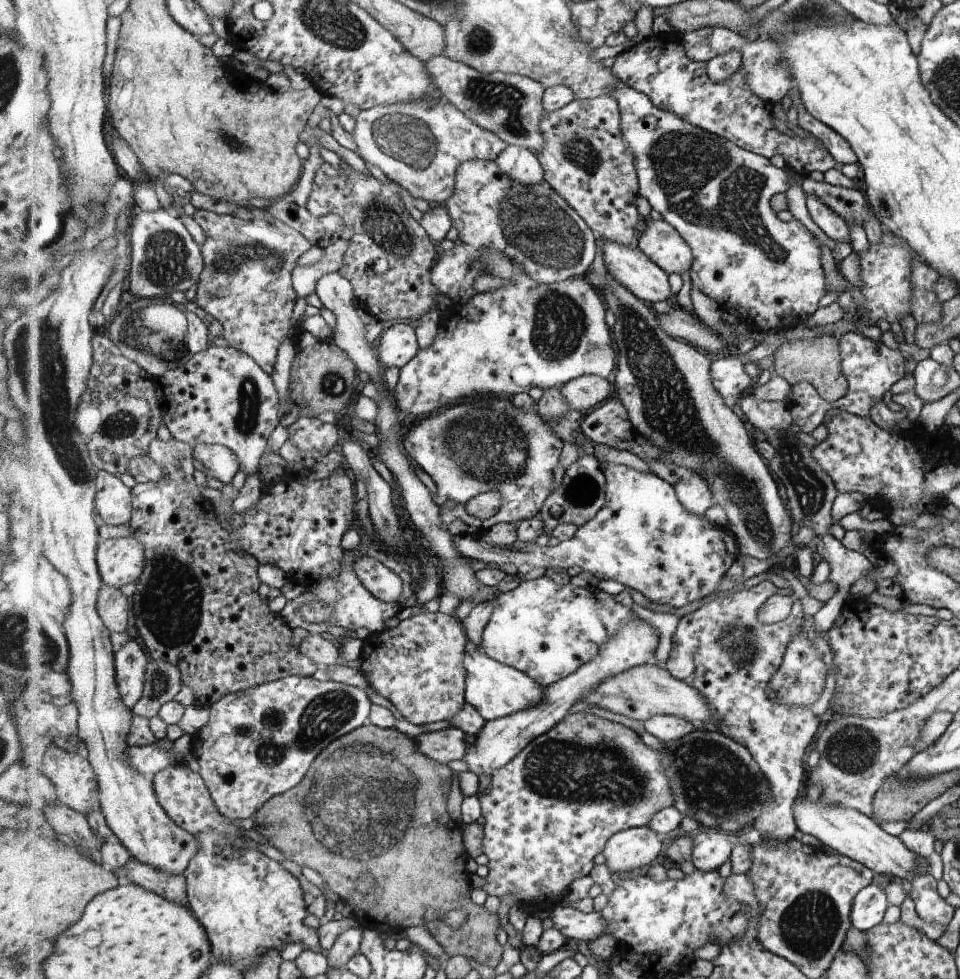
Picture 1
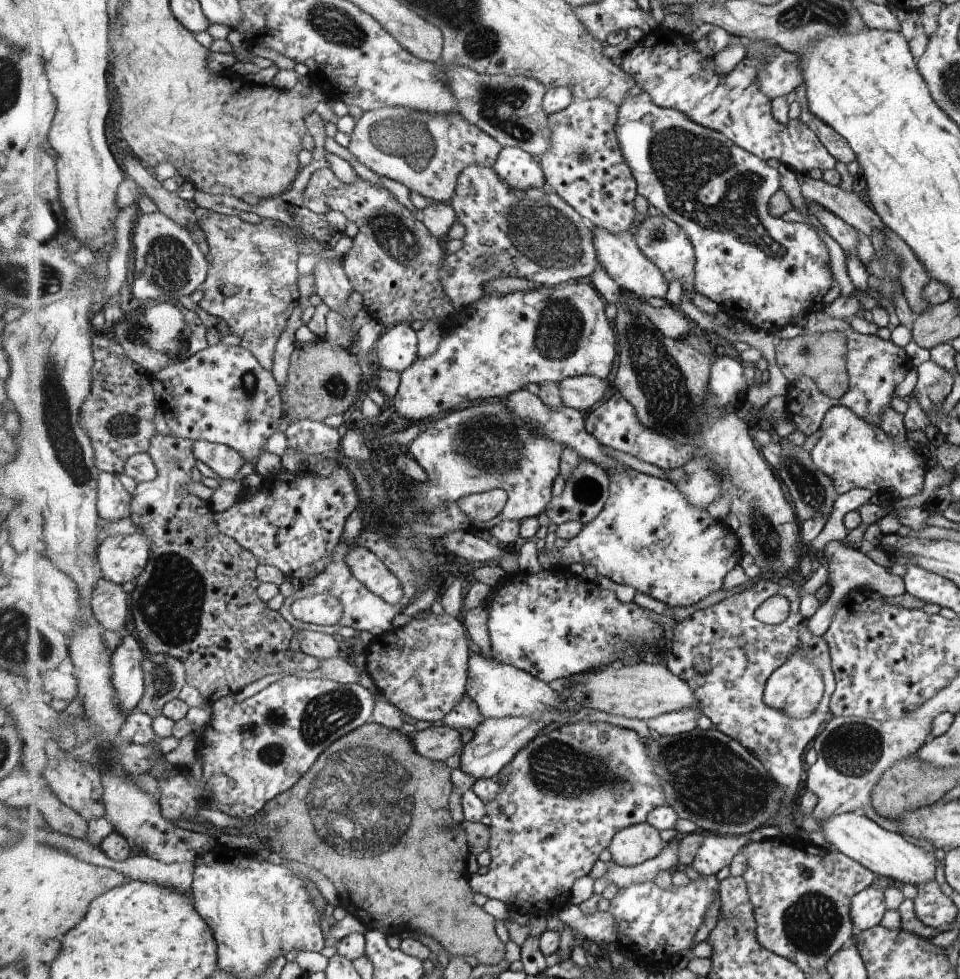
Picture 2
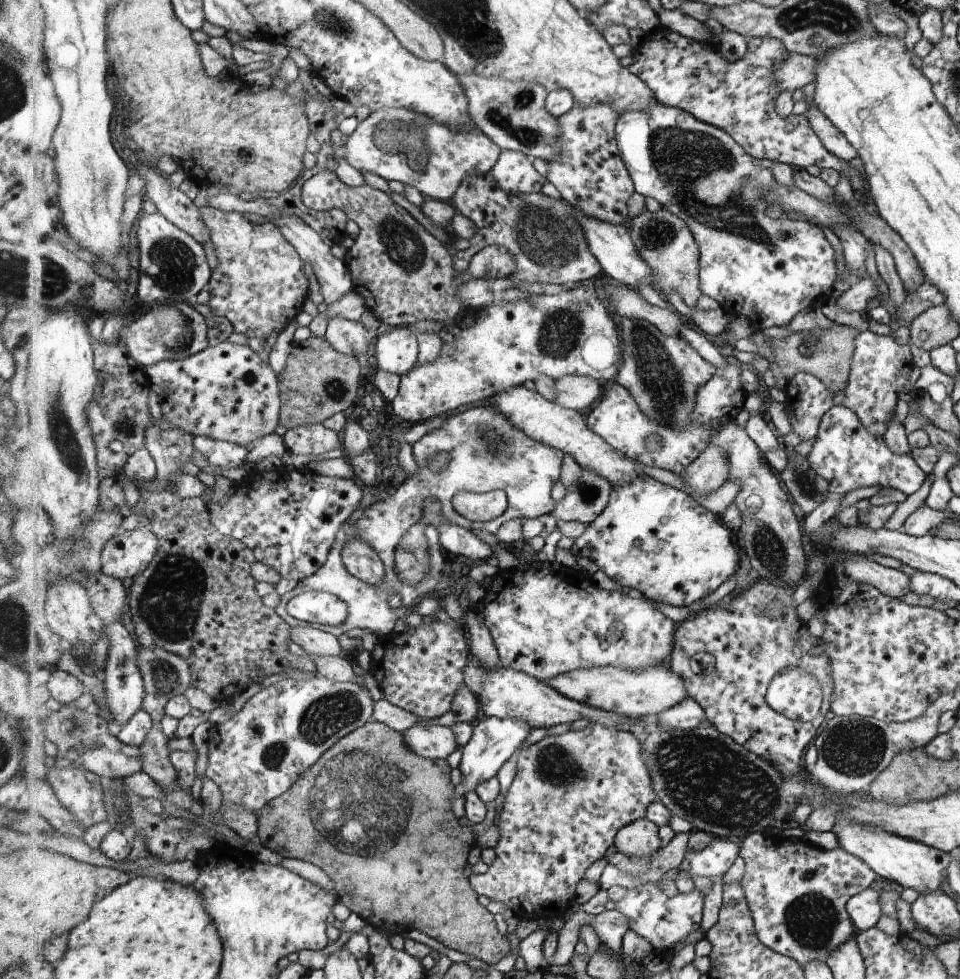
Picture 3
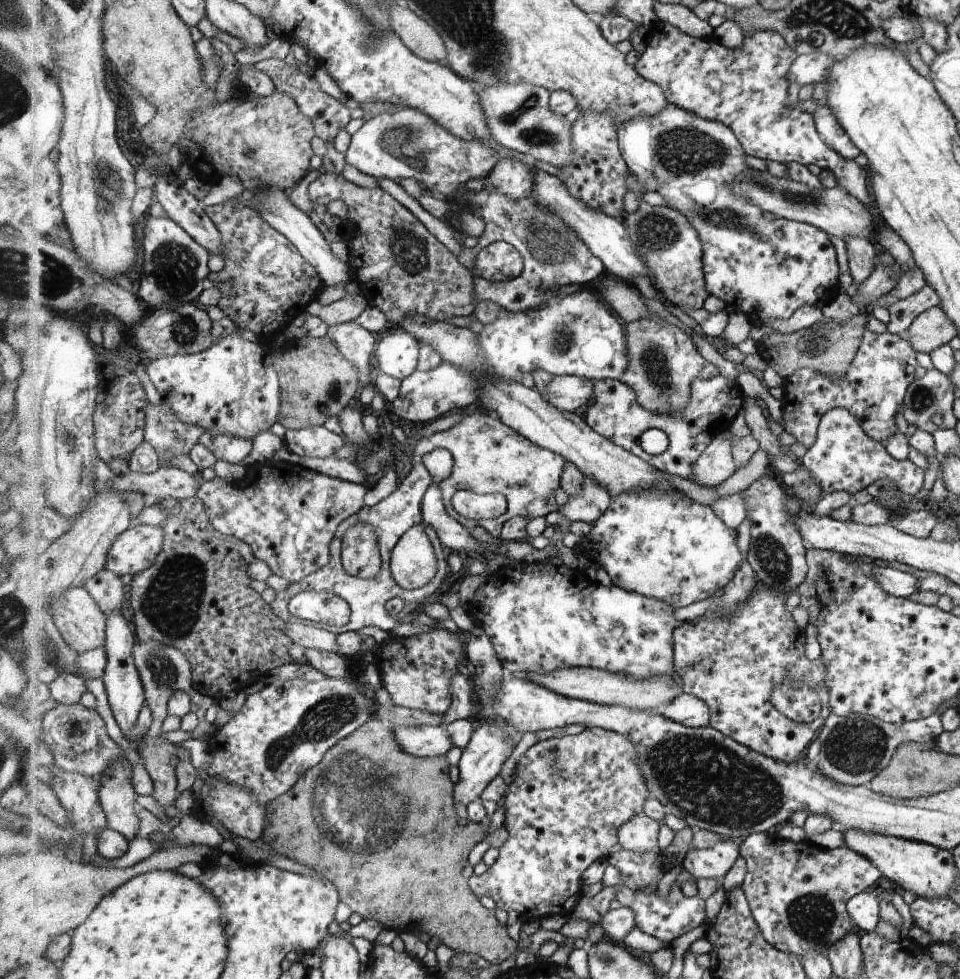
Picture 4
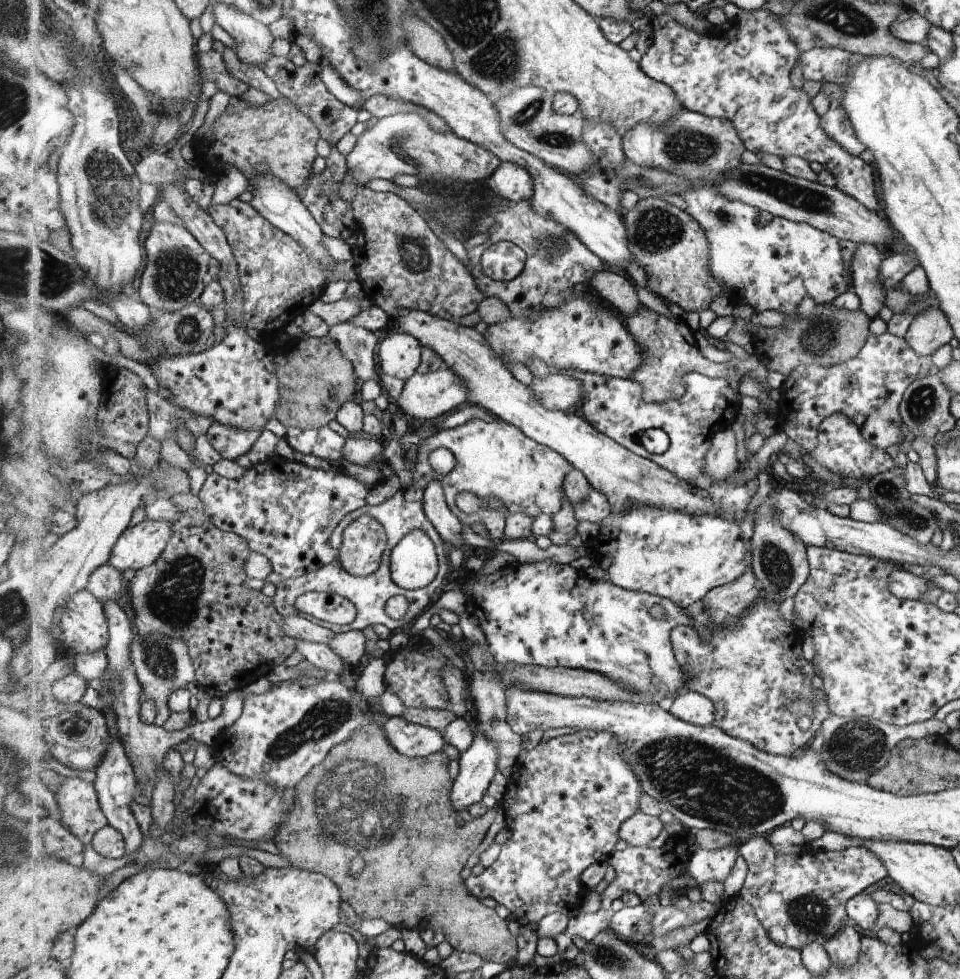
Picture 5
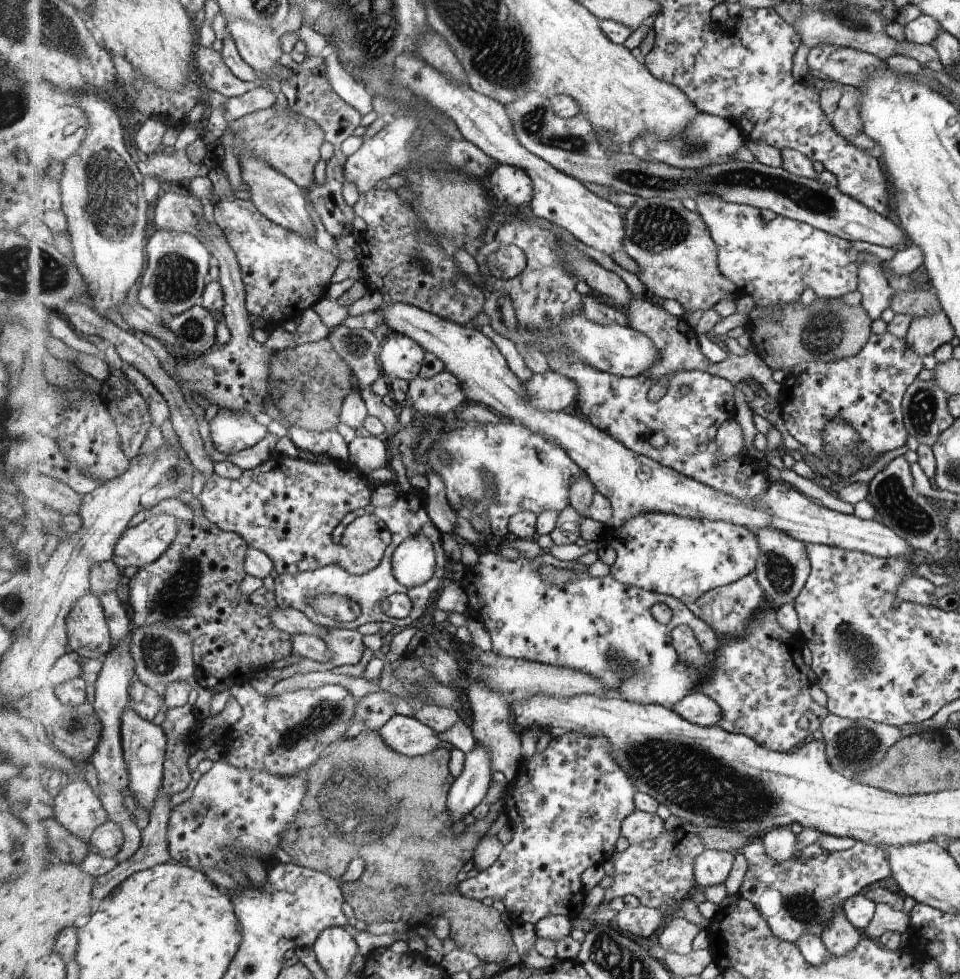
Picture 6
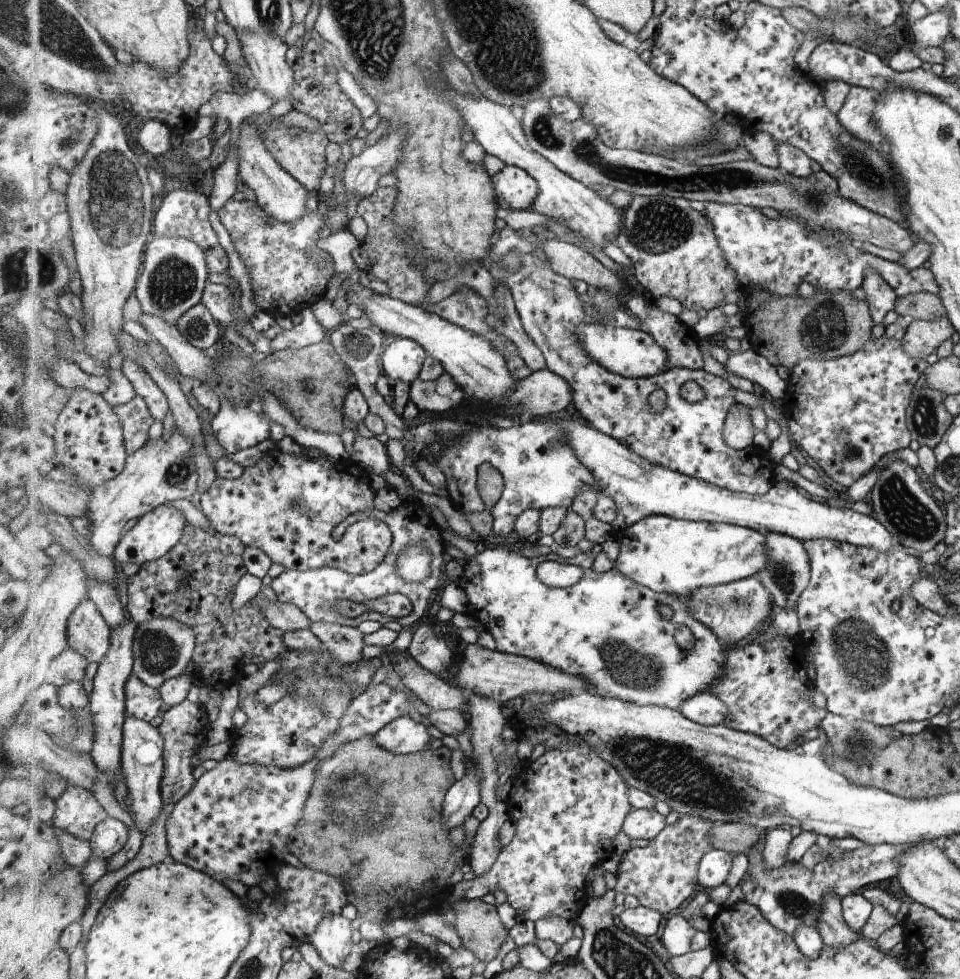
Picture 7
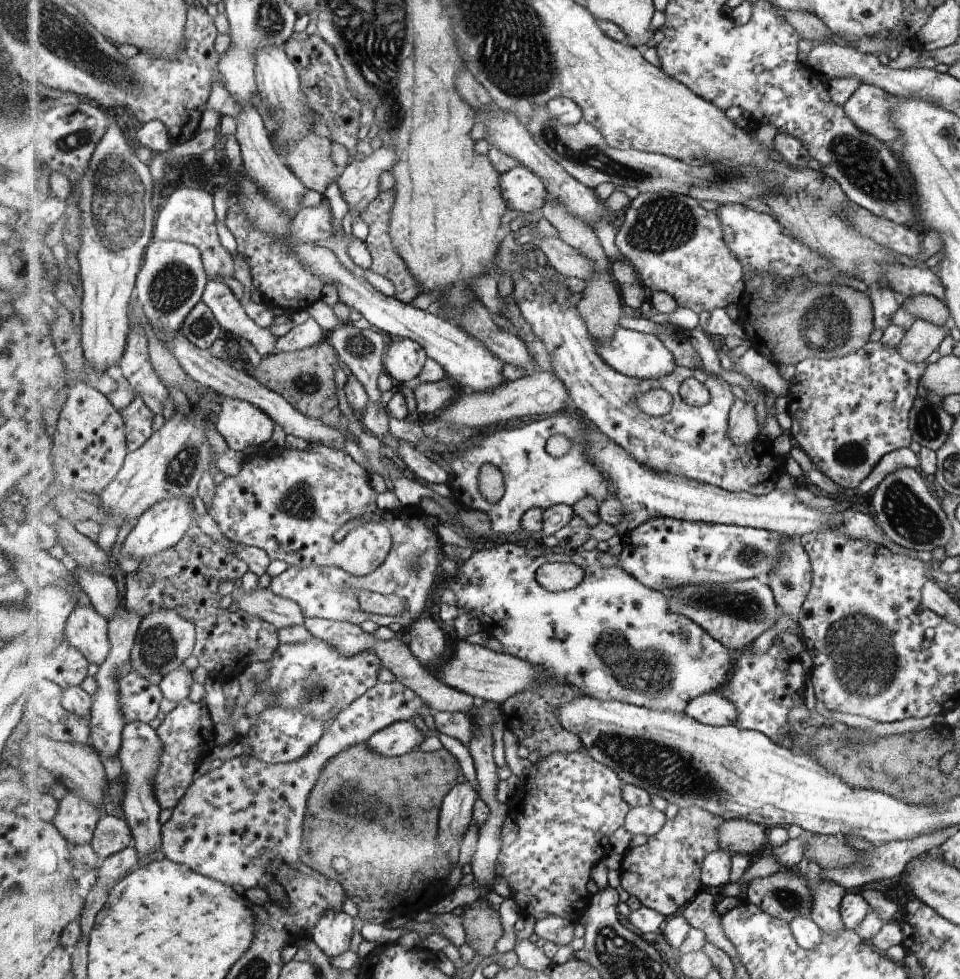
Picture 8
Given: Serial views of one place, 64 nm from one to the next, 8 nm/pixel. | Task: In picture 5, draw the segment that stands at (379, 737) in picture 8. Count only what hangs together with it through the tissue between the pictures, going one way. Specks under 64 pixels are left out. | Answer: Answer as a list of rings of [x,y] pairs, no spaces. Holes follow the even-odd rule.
[[[391,717],[383,725],[389,742],[408,757],[427,758],[442,751],[448,744],[444,737],[445,731],[408,721],[405,717]]]

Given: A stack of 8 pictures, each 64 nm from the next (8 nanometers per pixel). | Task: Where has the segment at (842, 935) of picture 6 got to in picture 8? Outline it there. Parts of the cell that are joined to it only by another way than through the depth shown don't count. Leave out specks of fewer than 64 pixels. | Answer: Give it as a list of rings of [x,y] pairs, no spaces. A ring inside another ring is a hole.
[[[806,859],[798,866],[810,884],[815,896],[811,917],[823,933],[838,935],[847,931],[841,914],[841,903],[846,895],[845,887],[838,882],[822,877],[824,868],[813,860]]]

